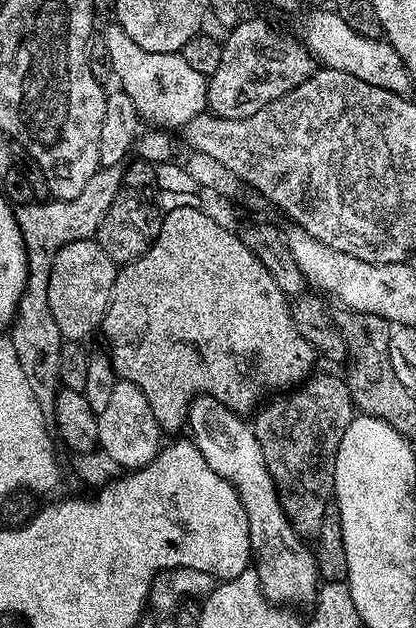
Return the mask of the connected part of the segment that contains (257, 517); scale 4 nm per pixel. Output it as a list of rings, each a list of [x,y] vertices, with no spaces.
[[[202,394],[192,400],[187,414],[190,439],[197,450],[201,450],[205,462],[209,462],[209,466],[213,466],[225,482],[234,486],[241,498],[241,506],[245,506],[245,518],[249,518],[253,570],[259,576],[268,600],[280,606],[310,605],[321,583],[315,553],[303,545],[306,544],[304,537],[288,522],[279,501],[279,492],[261,454],[255,429],[243,420],[246,419],[240,413],[234,412],[217,398]]]

